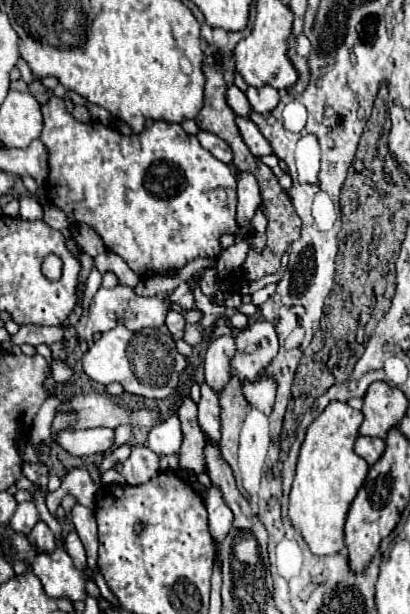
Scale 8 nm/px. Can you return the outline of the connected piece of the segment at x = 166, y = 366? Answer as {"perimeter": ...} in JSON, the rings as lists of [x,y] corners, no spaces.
{"perimeter":[[[117,325],[105,331],[99,339],[91,341],[81,357],[83,371],[97,383],[109,385],[113,381],[121,383],[127,393],[145,399],[165,399],[175,393],[181,383],[181,373],[187,369],[187,361],[177,353],[173,337],[167,329],[143,329],[131,333],[125,325]]]}

